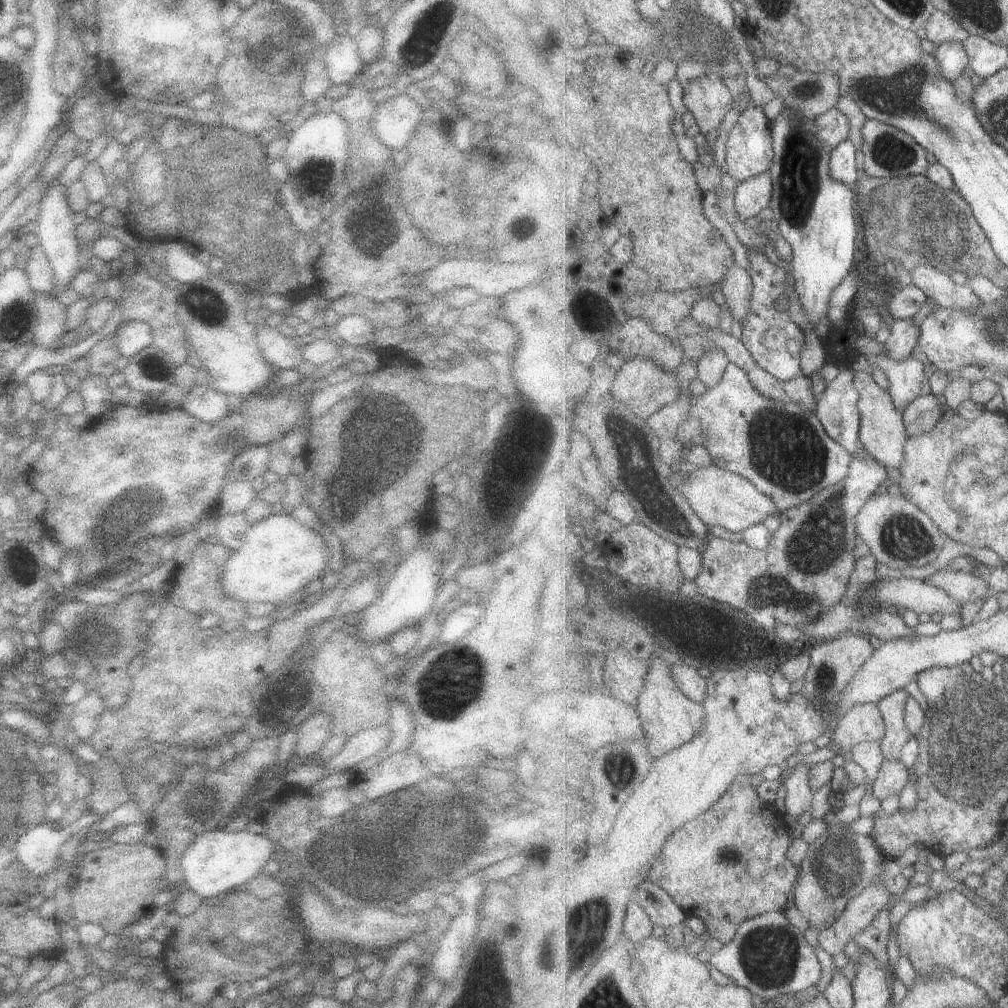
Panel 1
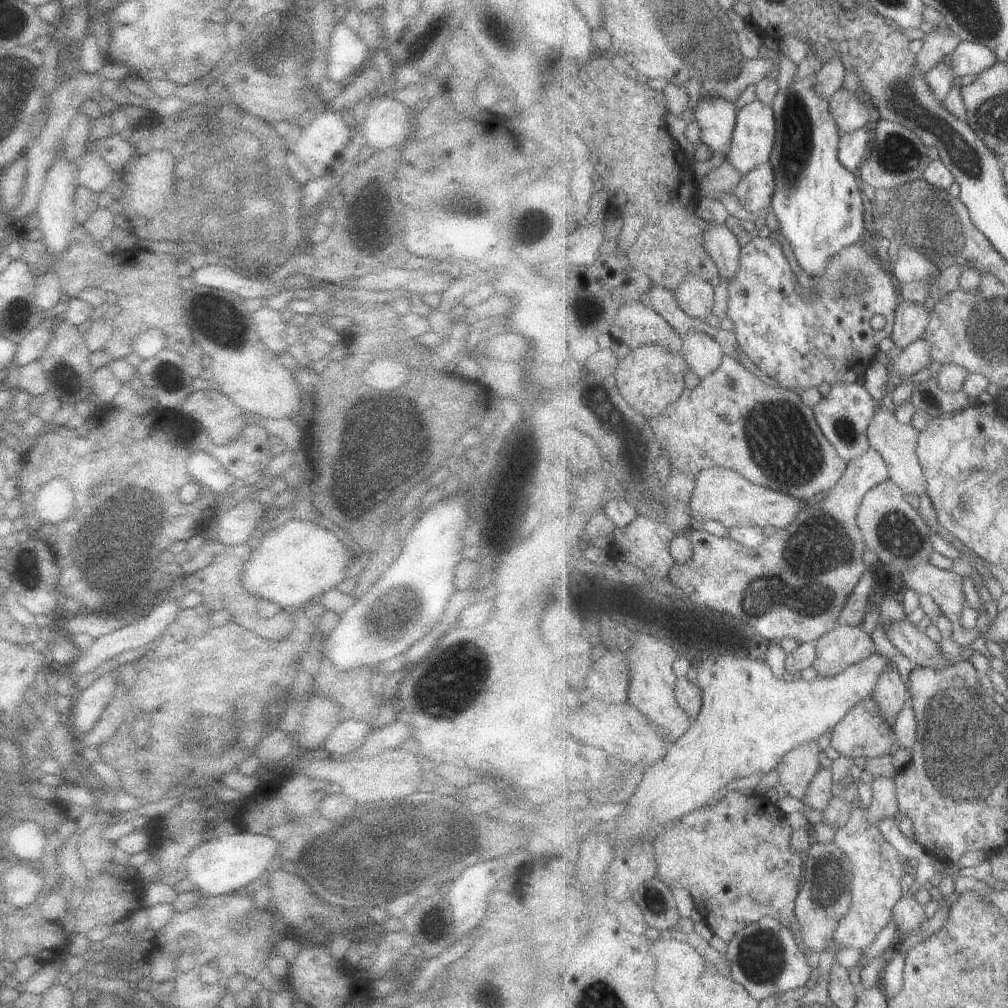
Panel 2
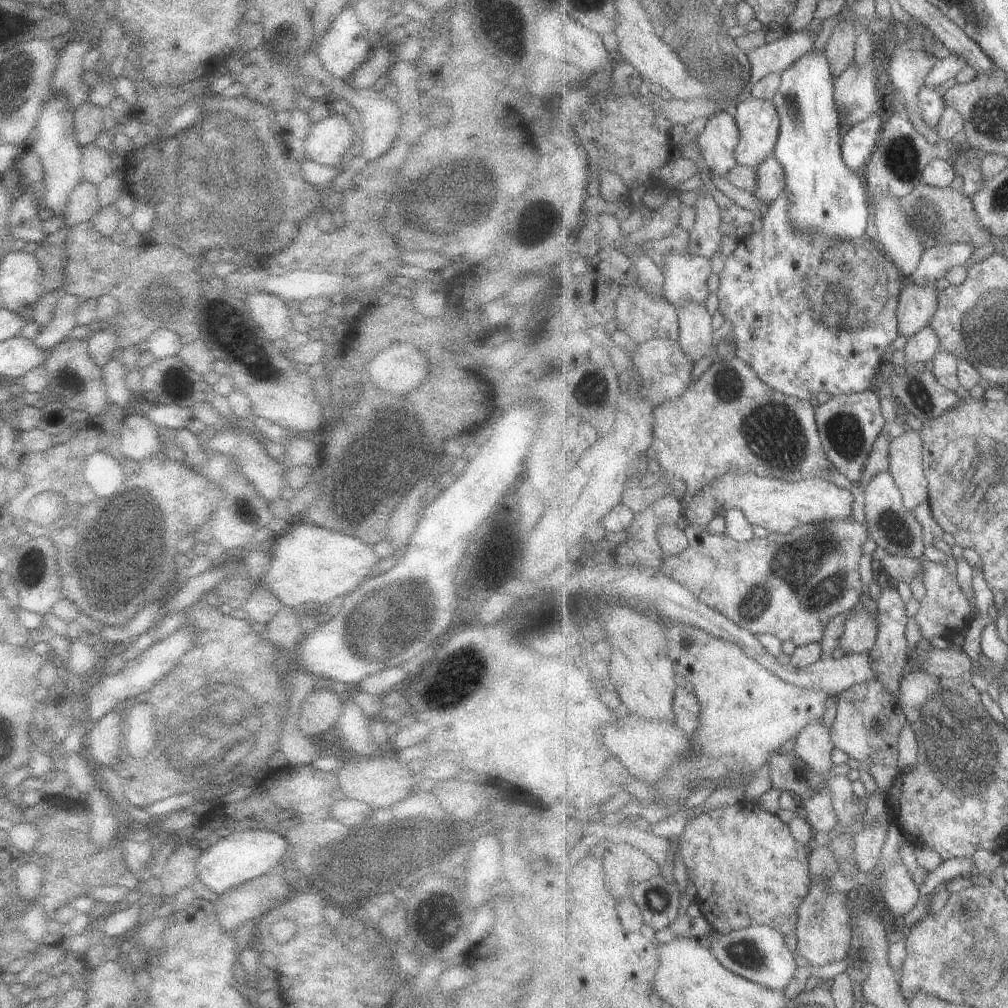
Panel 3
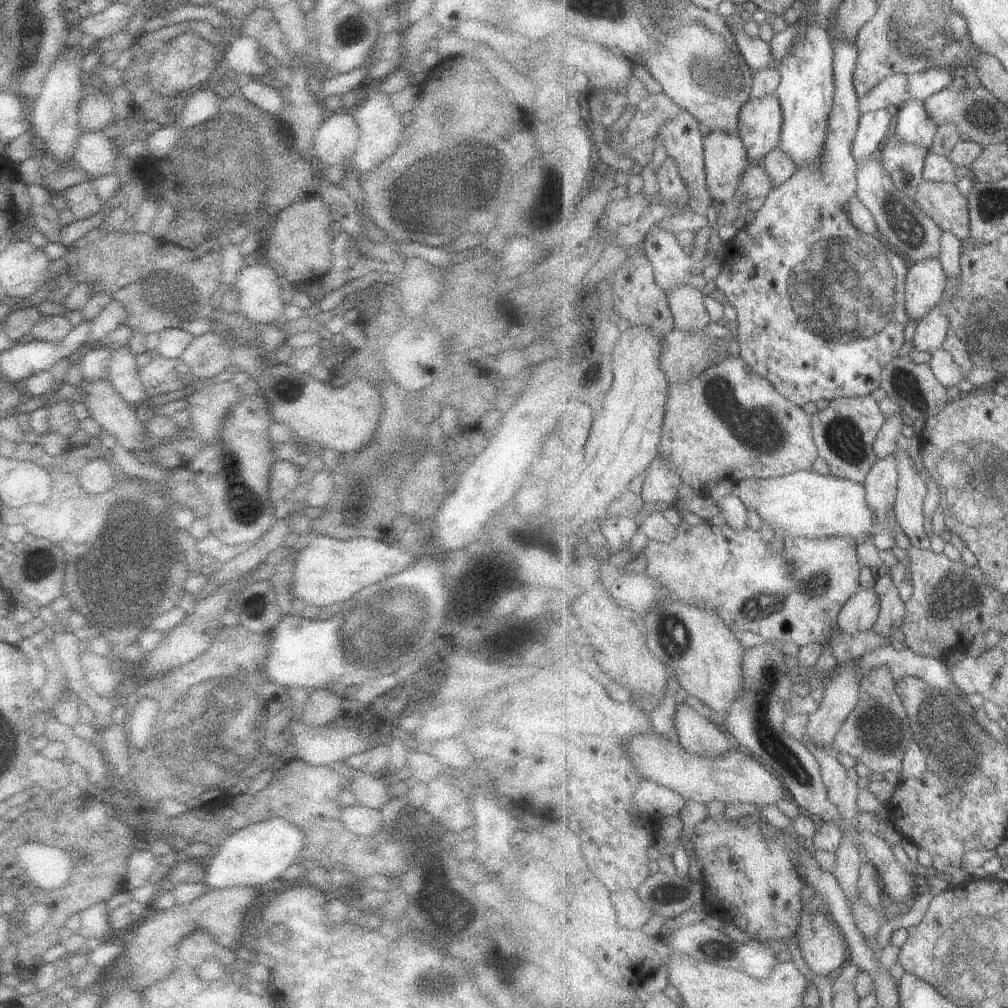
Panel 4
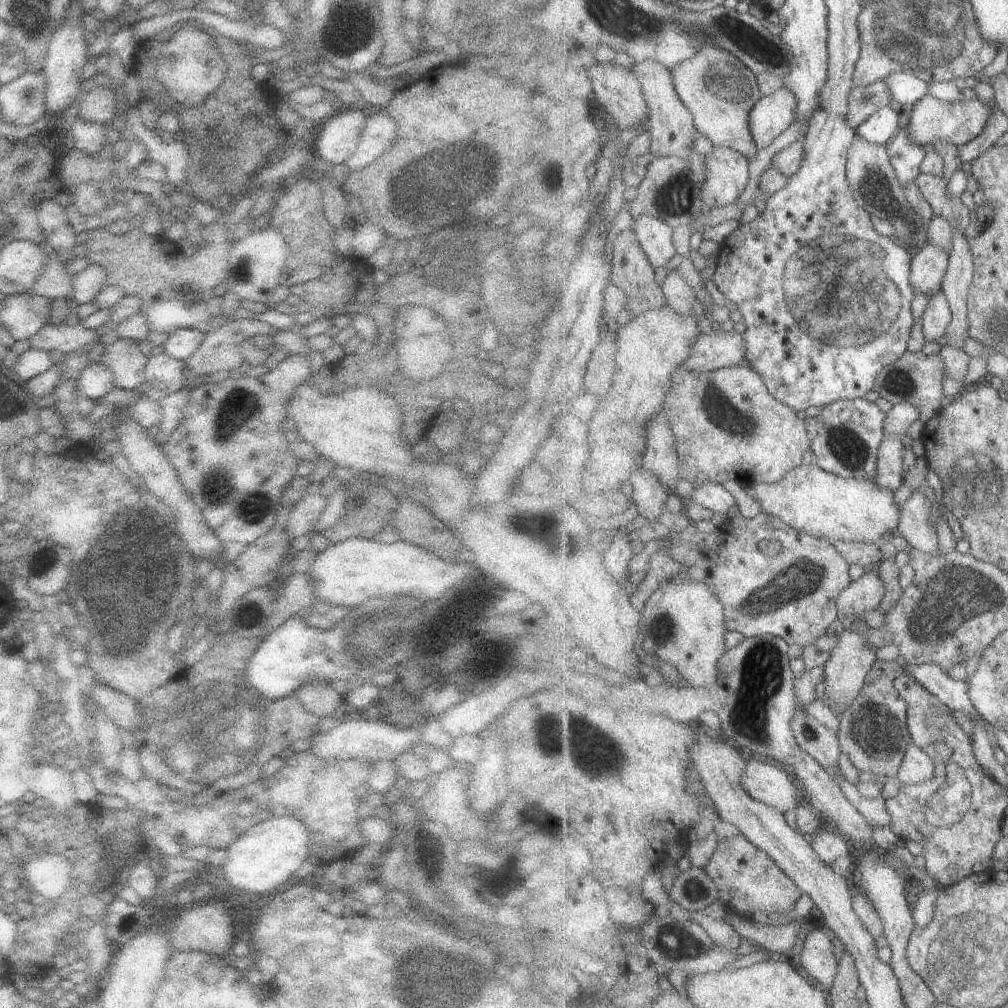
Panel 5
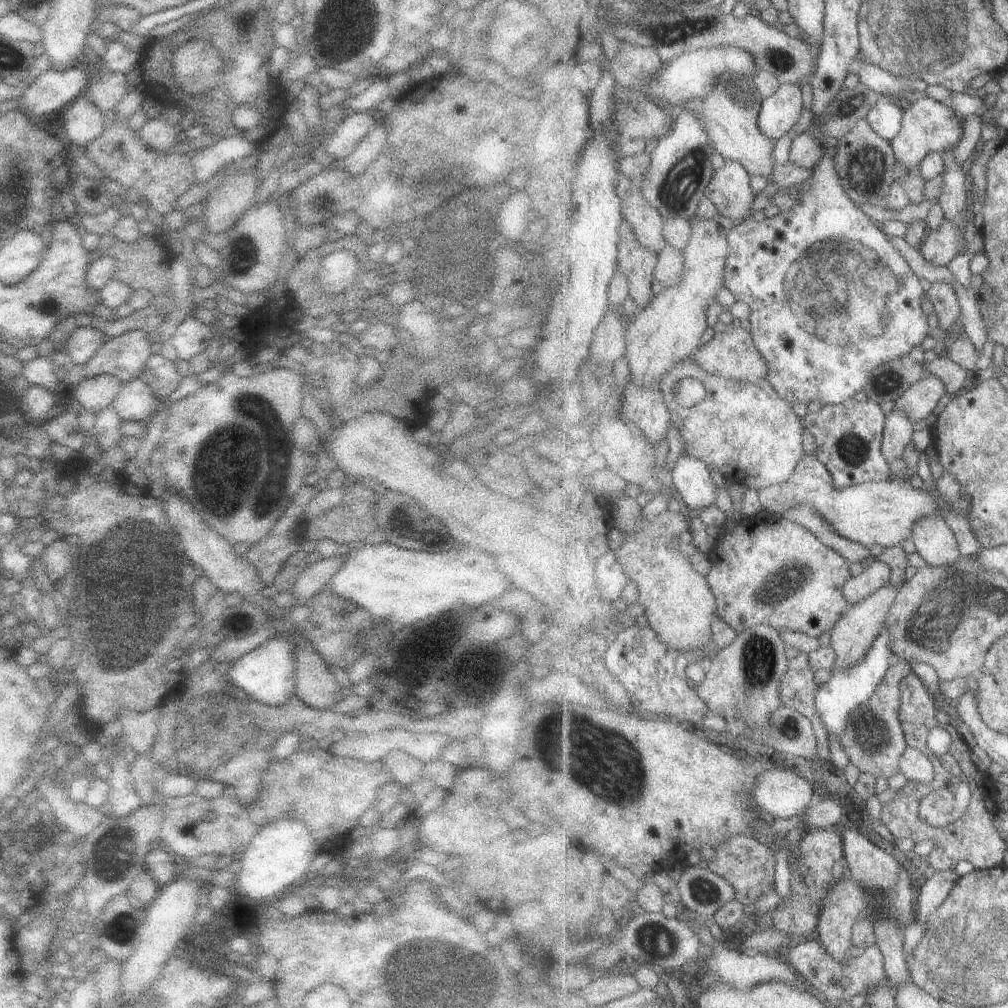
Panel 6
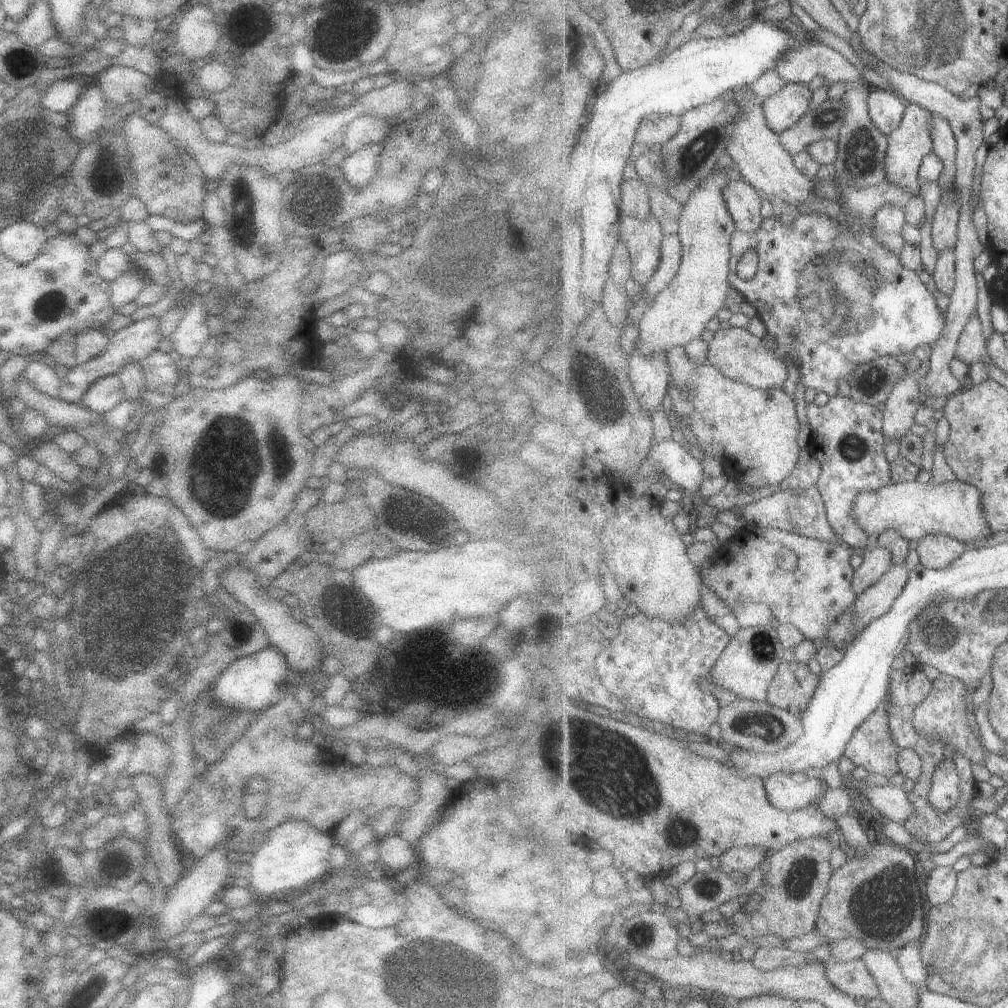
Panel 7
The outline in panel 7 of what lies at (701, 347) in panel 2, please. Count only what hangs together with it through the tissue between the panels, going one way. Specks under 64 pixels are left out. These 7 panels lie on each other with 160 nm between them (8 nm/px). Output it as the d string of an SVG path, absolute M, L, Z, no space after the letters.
M678 234L664 237L663 253L659 268L657 268L655 274L651 277L651 282L645 288L649 294L655 296L657 292L661 292L663 288L667 288L673 282L673 279L680 271L682 254L682 239Z

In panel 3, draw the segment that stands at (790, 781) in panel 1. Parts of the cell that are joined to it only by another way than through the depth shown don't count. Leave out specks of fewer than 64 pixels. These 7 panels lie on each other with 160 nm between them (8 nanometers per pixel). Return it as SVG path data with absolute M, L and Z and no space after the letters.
M817 720L798 734L793 752L805 762L809 762L809 766L817 774L828 776L829 769L834 767L831 752L835 748L832 742L832 727L826 727L822 720Z

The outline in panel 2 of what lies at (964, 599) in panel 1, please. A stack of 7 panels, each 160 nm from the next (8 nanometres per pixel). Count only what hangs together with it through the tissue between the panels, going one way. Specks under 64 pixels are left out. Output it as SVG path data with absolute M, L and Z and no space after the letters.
M925 563L914 569L900 570L906 588L916 593L929 595L939 606L941 614L953 624L959 624L963 612L963 577L951 569L940 569Z

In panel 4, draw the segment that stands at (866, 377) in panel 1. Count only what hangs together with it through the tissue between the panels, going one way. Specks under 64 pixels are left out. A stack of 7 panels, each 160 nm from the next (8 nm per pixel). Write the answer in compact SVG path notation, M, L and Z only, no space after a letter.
M898 448L894 455L900 474L898 497L894 504L896 520L911 539L913 547L930 549L931 540L925 532L927 522L925 522L925 512L923 512L929 486L907 451Z

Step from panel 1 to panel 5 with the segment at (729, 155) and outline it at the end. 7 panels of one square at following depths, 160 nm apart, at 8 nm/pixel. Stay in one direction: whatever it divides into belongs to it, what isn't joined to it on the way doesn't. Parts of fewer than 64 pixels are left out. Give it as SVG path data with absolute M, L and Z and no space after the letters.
M785 86L760 98L749 119L753 140L759 150L771 146L778 136L788 130L796 119L798 104L793 91Z

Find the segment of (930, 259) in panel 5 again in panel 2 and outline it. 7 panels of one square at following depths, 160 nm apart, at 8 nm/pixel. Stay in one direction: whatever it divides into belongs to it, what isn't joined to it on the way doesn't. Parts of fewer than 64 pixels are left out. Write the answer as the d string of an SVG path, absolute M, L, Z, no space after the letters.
M905 300L896 308L896 320L891 340L905 350L913 342L922 338L930 321L930 312L924 305Z

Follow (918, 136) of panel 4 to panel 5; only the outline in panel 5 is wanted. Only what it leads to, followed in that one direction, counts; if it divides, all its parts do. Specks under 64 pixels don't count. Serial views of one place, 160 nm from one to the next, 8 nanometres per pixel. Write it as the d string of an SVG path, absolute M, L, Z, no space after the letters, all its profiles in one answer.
M907 126L899 129L887 145L892 165L906 190L906 186L916 180L921 163L930 148L915 144L908 135Z

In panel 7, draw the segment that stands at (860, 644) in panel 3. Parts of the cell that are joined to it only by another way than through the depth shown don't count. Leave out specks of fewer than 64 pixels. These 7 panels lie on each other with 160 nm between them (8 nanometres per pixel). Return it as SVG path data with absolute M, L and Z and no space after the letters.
M877 546L862 553L863 562L854 573L852 589L860 595L879 582L892 569L894 564L892 552L885 547Z

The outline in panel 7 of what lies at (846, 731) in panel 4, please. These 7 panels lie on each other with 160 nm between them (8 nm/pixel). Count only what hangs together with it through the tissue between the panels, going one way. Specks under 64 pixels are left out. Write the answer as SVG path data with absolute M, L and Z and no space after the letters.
M889 695L871 717L861 724L848 742L844 756L869 773L891 778L900 774L900 750L890 729Z

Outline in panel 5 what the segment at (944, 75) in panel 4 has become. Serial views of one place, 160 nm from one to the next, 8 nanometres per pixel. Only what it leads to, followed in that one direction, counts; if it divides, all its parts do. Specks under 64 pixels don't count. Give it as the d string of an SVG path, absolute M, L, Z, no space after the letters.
M903 70L891 71L885 82L892 91L895 106L905 104L913 107L928 94L930 89L930 84L925 79Z

